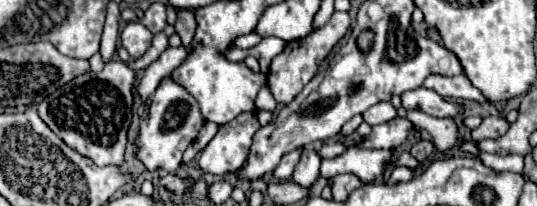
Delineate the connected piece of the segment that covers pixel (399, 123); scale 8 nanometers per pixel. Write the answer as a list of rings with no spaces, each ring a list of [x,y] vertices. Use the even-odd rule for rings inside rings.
[[[396,116],[394,120],[374,126],[372,134],[368,138],[364,138],[358,146],[362,148],[384,148],[384,150],[396,150],[398,146],[402,146],[408,138],[408,134],[414,130],[416,126],[408,120],[408,118],[400,118]]]

